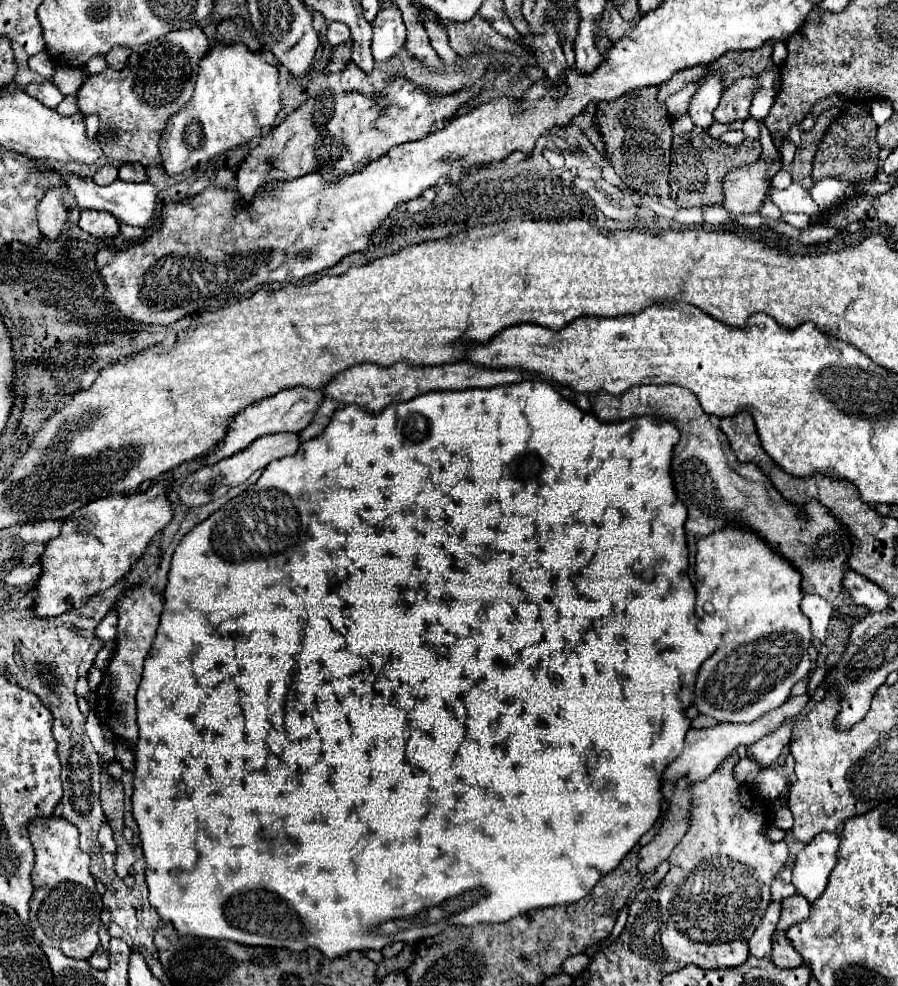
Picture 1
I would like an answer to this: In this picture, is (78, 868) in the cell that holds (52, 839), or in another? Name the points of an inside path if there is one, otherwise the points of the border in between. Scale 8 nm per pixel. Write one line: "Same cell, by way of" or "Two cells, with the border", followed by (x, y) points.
Same cell, by way of (69, 869)

